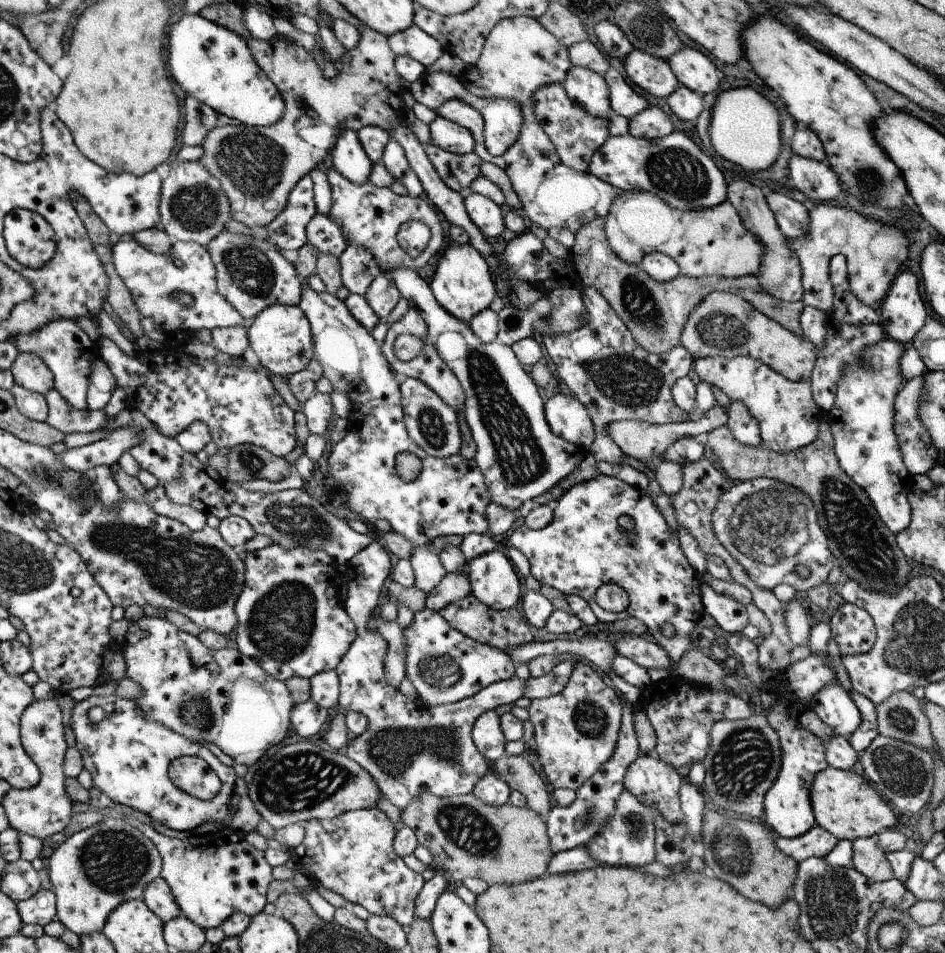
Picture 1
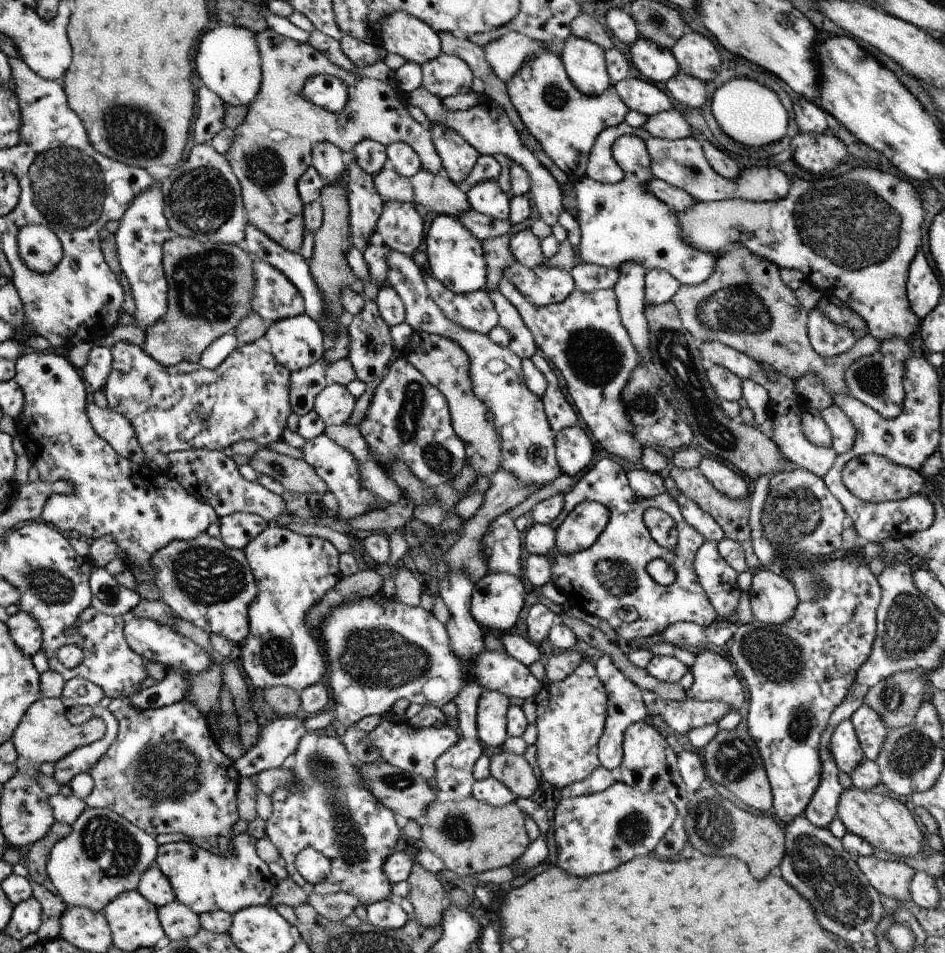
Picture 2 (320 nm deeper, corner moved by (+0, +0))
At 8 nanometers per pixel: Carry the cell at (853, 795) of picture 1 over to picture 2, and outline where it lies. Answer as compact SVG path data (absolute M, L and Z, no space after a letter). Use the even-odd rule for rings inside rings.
M854 787L840 795L836 815L840 817L840 820L842 820L848 831L862 837L874 848L886 850L886 852L890 852L890 854L896 854L901 857L912 857L918 853L925 854L921 852L922 840L925 833L921 831L918 824L914 821L914 816L912 816L906 805L904 805L904 801L899 798L892 795L881 795L877 794L875 791L865 791Z

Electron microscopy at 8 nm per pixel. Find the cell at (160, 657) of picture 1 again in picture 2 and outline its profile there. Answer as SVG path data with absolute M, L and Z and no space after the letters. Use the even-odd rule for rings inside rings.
M134 617L125 623L125 639L130 648L143 656L147 663L162 664L165 668L178 667L184 672L198 674L210 667L210 656L188 637L176 632L174 628L163 625L160 621Z

